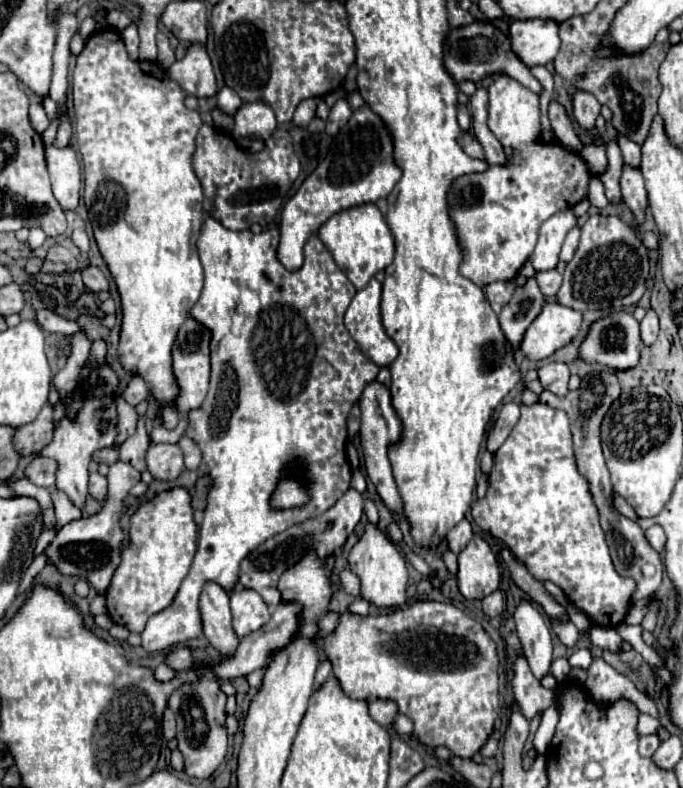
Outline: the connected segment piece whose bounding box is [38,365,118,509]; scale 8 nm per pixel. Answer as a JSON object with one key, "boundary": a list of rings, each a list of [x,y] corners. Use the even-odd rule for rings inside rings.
{"boundary":[[[104,365],[104,367],[98,367],[98,369],[92,369],[90,391],[88,391],[88,397],[86,397],[86,403],[84,403],[82,411],[78,413],[78,419],[70,421],[70,419],[64,417],[60,427],[54,431],[52,443],[38,453],[38,455],[54,459],[58,463],[56,489],[64,491],[68,495],[68,499],[80,509],[86,505],[86,497],[88,497],[90,455],[96,449],[110,447],[116,439],[116,423],[118,423],[116,401],[114,401],[116,395],[118,395],[118,377],[112,371],[112,367]],[[92,393],[94,393],[94,397],[92,397]]]}

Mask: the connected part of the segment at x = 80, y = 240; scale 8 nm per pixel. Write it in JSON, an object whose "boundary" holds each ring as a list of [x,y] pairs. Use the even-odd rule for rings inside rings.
{"boundary":[[[74,229],[72,233],[72,241],[80,251],[88,251],[90,248],[90,239],[84,229]]]}

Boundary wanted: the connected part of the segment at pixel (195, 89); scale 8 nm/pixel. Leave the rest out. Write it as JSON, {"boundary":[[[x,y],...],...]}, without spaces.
{"boundary":[[[198,43],[190,45],[184,59],[176,61],[168,69],[168,75],[172,81],[180,83],[186,95],[194,95],[200,99],[200,97],[212,97],[216,93],[216,77],[204,45]]]}

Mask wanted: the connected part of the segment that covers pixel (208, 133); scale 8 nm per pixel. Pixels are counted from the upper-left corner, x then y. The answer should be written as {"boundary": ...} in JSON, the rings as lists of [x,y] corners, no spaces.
{"boundary":[[[202,125],[196,137],[192,169],[204,189],[204,211],[226,229],[242,231],[258,223],[266,227],[282,209],[286,195],[300,173],[300,161],[294,153],[288,131],[276,129],[260,153],[244,153],[230,135]]]}

